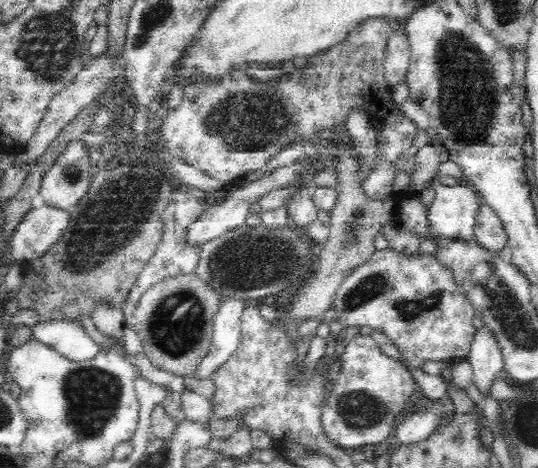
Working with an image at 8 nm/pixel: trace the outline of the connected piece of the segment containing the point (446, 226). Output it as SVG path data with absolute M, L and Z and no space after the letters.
M464 182L460 186L438 186L436 198L428 208L430 236L472 242L482 202L482 196Z

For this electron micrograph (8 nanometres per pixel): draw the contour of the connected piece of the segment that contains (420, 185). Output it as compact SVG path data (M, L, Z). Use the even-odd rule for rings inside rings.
M428 144L418 150L416 154L416 166L414 166L414 176L412 186L408 192L420 194L424 188L430 188L430 182L440 174L440 150L436 144Z

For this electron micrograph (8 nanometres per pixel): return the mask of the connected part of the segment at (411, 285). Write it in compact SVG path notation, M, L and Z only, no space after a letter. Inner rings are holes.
M390 248L374 252L366 264L360 264L348 278L344 278L334 298L334 312L344 328L370 326L374 332L384 332L400 352L404 368L422 368L426 362L452 362L458 358L468 360L478 332L474 328L476 310L460 290L460 284L456 284L452 272L444 268L434 254L408 256Z

